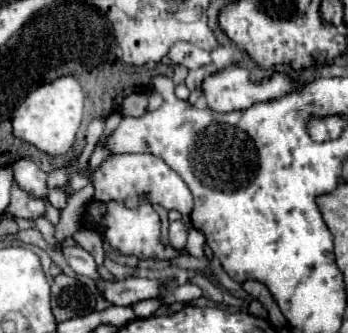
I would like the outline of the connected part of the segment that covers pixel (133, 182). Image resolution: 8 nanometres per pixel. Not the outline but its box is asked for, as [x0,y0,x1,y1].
[79,153,193,217]

